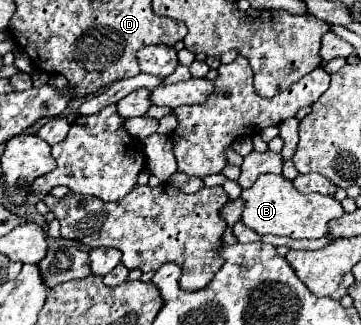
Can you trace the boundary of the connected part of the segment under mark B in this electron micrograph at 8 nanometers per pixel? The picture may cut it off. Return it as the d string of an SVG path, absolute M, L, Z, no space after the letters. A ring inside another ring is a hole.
M260 175L256 183L242 191L240 199L244 201L242 211L242 223L256 231L258 235L286 235L294 239L318 239L328 233L328 221L344 215L344 209L340 201L334 197L318 195L318 193L300 193L292 185L292 181L286 181L282 175Z

